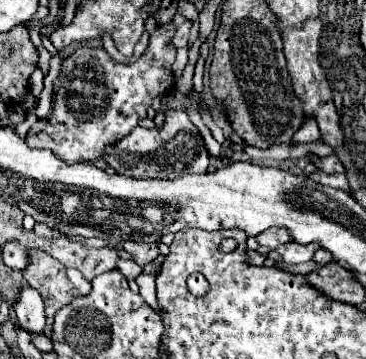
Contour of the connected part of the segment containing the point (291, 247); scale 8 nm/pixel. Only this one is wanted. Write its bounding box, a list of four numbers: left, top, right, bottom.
[281,242,319,264]

